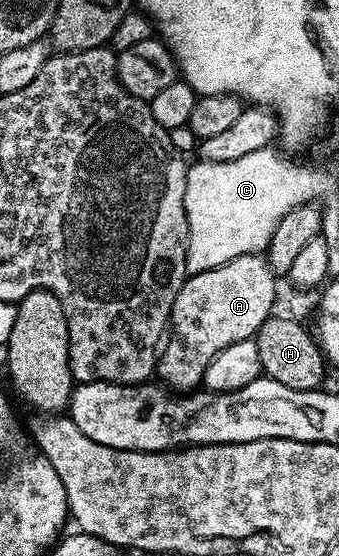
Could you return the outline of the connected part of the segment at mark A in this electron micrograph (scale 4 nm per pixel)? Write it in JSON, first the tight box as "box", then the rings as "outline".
{"box":[157,254,278,393],"outline":[[[261,254],[241,255],[216,269],[190,275],[182,284],[180,293],[176,293],[176,301],[172,305],[168,334],[165,336],[164,346],[158,356],[157,378],[167,388],[178,393],[189,393],[195,390],[203,382],[208,365],[212,364],[213,359],[222,350],[257,336],[260,325],[264,325],[264,321],[269,319],[275,310],[274,298],[278,295],[278,287],[274,282],[276,282],[274,270]]]}

